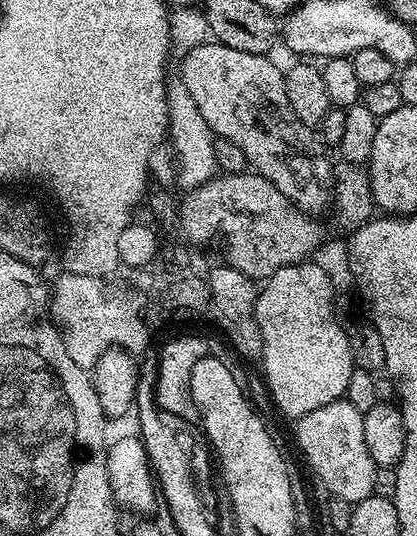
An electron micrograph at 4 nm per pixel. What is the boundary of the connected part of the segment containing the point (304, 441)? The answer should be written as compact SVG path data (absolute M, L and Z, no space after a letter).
M338 401L301 416L295 423L297 427L295 443L301 446L301 451L305 454L310 469L317 474L318 481L330 491L329 495L332 498L341 499L350 505L361 503L374 494L376 487L373 486L376 485L377 475L379 475L379 468L373 464L371 455L367 453L367 441L363 437L364 420L364 414L359 409L355 409L355 405L351 405L348 401Z

